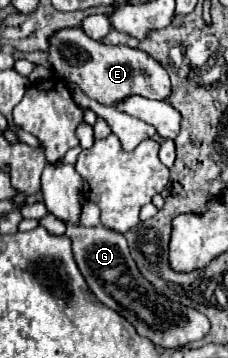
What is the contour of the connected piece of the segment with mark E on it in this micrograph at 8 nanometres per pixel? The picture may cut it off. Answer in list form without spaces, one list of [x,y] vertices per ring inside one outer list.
[[[80,28],[60,30],[50,40],[50,62],[64,82],[78,84],[88,98],[104,106],[116,106],[128,96],[168,100],[172,94],[168,72],[152,56],[130,46],[104,46],[102,42],[88,38]]]

